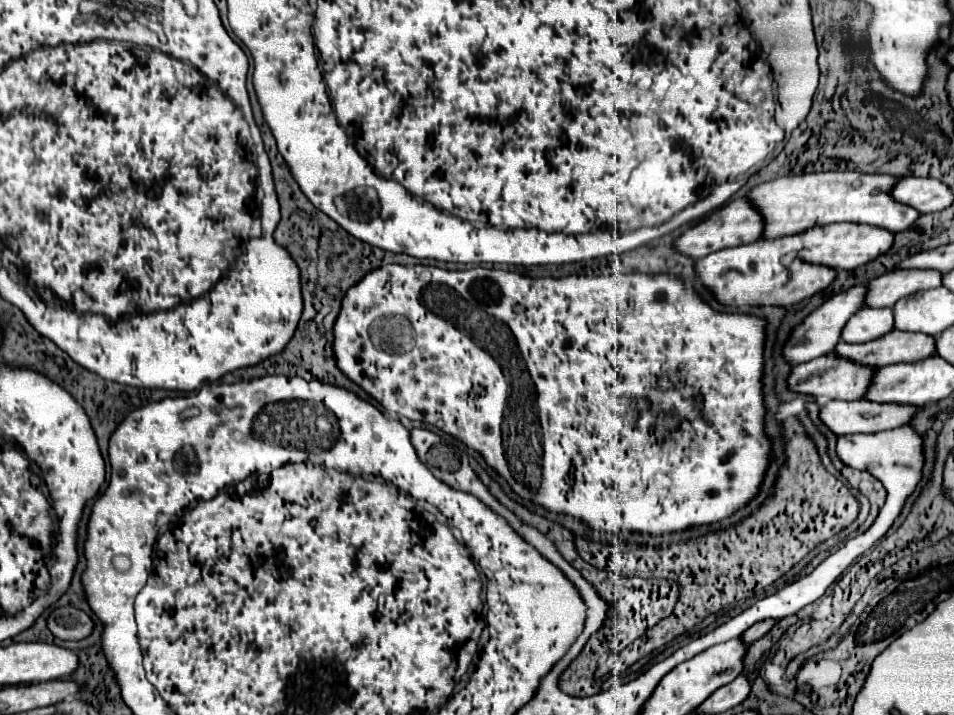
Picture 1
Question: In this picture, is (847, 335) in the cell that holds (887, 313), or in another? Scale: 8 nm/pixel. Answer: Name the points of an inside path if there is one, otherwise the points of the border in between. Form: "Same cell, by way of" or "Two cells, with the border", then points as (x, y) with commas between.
Same cell, by way of (854, 328)

